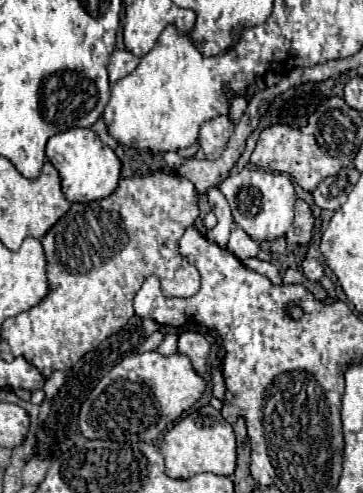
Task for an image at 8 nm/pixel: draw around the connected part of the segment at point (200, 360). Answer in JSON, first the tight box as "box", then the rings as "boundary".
{"box":[177,330,209,372],"boundary":[[[195,330],[183,332],[183,334],[179,336],[179,342],[177,342],[177,352],[179,352],[179,354],[185,354],[185,356],[191,360],[195,372],[207,372],[209,342],[205,340],[203,334],[199,334],[199,332],[195,332]]]}

